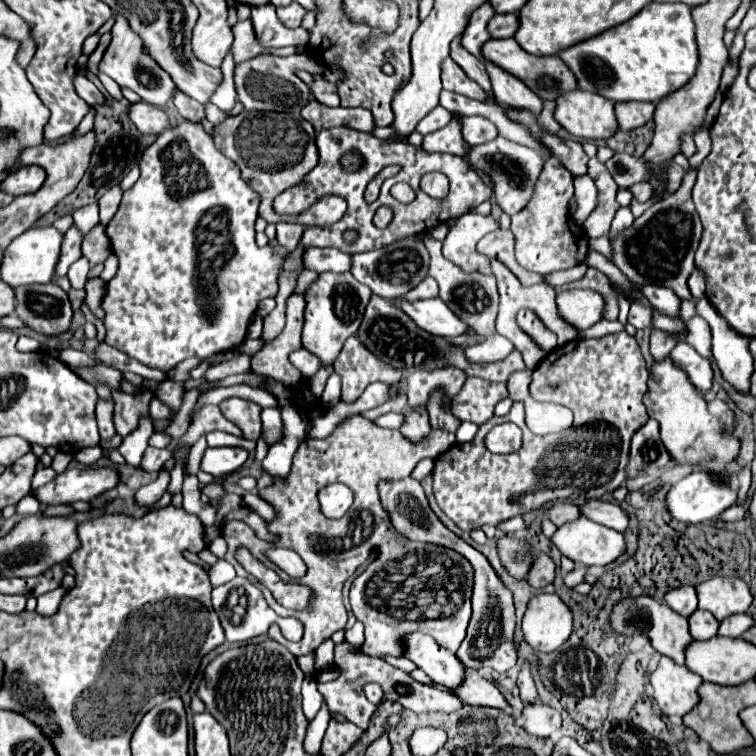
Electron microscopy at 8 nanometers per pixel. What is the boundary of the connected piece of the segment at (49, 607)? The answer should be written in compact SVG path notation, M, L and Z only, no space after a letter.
M60 586L60 588L52 590L52 592L46 592L46 594L38 596L36 612L38 612L38 614L54 614L56 608L58 608L58 604L60 604L60 600L62 600L62 596L64 596L64 592L66 592L66 590Z

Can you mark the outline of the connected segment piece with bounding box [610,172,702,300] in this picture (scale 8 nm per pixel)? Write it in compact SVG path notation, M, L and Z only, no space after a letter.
M688 172L682 178L680 188L674 194L664 196L660 202L654 202L640 218L634 220L626 232L620 232L610 240L612 264L618 266L636 290L642 286L666 286L676 292L680 300L694 300L688 290L688 276L694 268L694 252L700 240L700 220L690 200L690 192L696 180L696 172Z

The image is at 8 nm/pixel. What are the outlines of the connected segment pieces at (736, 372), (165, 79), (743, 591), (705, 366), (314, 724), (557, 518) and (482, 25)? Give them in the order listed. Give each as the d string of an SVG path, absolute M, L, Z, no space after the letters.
M700 298L696 302L696 314L702 316L712 328L712 354L722 372L722 378L742 396L750 394L750 378L754 372L754 358L748 348L750 340L738 334L708 302Z
M116 14L116 24L112 30L112 42L100 62L100 72L108 74L112 80L116 80L120 86L126 86L130 90L134 90L136 94L140 94L140 98L152 106L166 106L176 90L174 80L170 78L170 74L166 74L156 62L154 58L144 50L142 38L132 32L128 20L122 14Z
M710 578L696 586L698 608L714 614L716 620L724 620L732 614L746 612L752 594L748 584L740 578Z
M676 344L674 350L670 352L672 362L688 376L688 380L692 382L692 386L696 390L700 390L702 394L706 390L710 390L712 386L712 368L710 362L706 358L702 358L692 346L688 344Z
M326 702L322 704L322 708L318 710L316 718L310 722L308 726L308 732L306 732L306 742L304 742L304 748L306 752L314 754L320 750L320 742L322 742L322 736L324 736L324 730L328 728L328 722L330 722L330 712L328 712L328 706Z
M554 502L550 508L546 508L546 518L550 518L556 526L562 526L570 520L576 520L580 516L578 506L572 502Z
M482 4L474 14L472 14L472 20L464 32L464 38L462 38L462 46L472 52L474 56L478 56L482 60L482 54L480 54L480 46L490 38L488 30L486 30L486 24L488 20L494 16L494 8L490 4Z

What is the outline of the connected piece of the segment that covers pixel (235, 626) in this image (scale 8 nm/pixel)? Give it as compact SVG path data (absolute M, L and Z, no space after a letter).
M234 578L212 590L212 604L222 622L228 642L246 642L258 634L266 634L270 626L270 606L266 604L260 588L256 588L248 578Z

